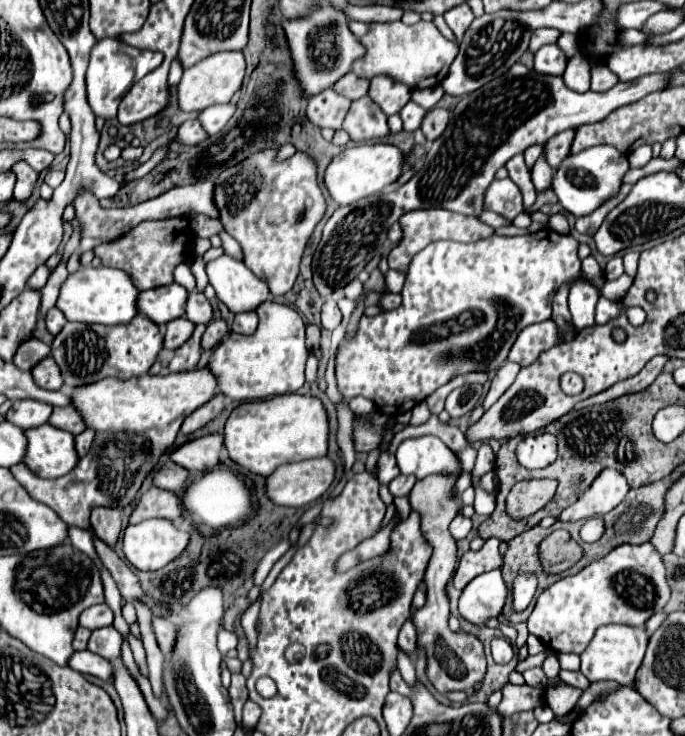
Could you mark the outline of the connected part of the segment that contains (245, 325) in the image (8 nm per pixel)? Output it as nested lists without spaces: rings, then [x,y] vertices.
[[[250,311],[250,313],[236,315],[236,321],[232,325],[232,331],[242,333],[242,335],[252,335],[256,331],[256,327],[258,327],[258,317],[256,317],[254,311]]]

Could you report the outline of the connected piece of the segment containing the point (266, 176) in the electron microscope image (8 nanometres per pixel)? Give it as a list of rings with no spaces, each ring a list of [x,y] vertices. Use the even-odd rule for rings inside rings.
[[[264,149],[264,151],[244,159],[238,167],[232,167],[232,169],[226,169],[224,173],[220,173],[220,177],[216,181],[214,201],[220,211],[220,221],[224,223],[226,231],[240,243],[240,247],[244,251],[246,267],[256,277],[262,277],[268,283],[270,293],[274,297],[282,297],[284,293],[288,293],[294,287],[304,247],[306,247],[314,227],[318,225],[318,221],[324,215],[326,201],[316,183],[316,165],[308,155],[294,153],[290,159],[276,163],[274,161],[276,153],[278,153],[278,149]]]

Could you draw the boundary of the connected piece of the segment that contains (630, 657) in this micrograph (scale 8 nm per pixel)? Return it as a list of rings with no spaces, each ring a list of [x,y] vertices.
[[[604,625],[596,631],[592,637],[590,645],[586,651],[580,655],[582,657],[582,673],[586,675],[588,681],[618,681],[620,685],[634,687],[636,671],[642,663],[644,651],[648,645],[648,633],[644,627],[628,627],[628,625]]]

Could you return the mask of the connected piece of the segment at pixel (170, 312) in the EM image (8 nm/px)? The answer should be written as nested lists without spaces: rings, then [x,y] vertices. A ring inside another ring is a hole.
[[[178,283],[140,291],[138,293],[138,313],[146,315],[158,325],[164,325],[172,319],[184,317],[186,299],[188,299],[188,291]]]

